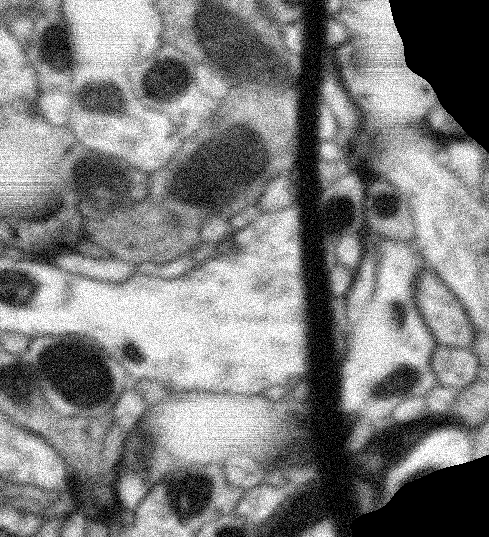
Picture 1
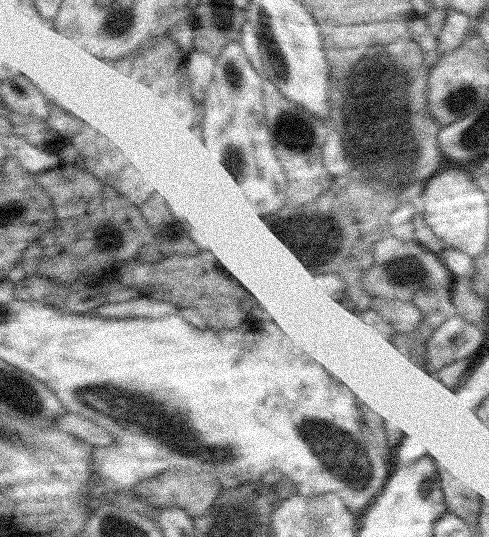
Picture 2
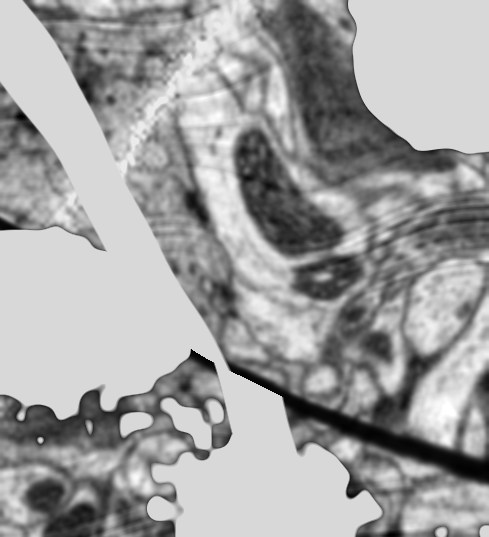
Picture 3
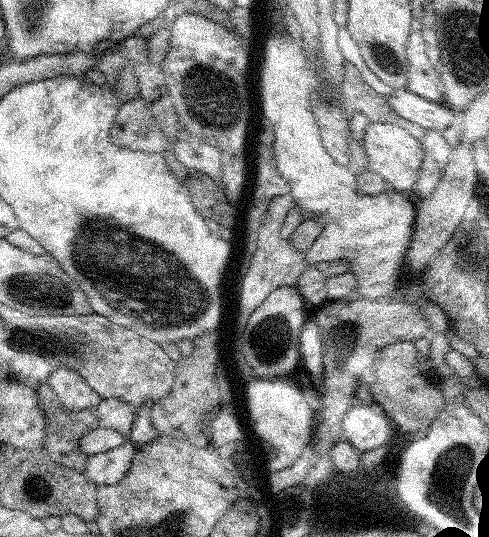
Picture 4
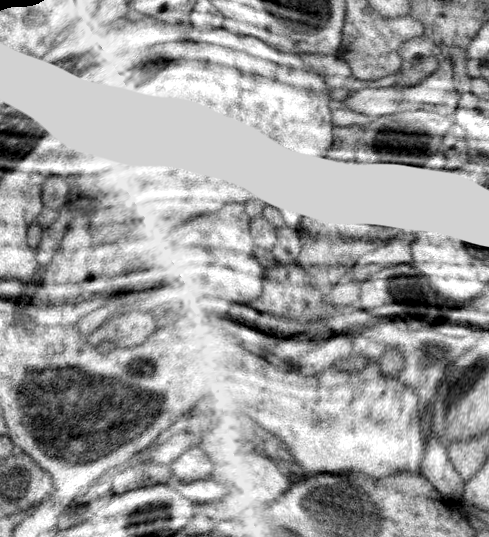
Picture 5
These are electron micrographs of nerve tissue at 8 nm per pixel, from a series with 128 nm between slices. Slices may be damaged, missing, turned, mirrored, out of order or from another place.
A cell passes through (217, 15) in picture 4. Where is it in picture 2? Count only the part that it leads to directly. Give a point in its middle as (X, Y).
(219, 15)

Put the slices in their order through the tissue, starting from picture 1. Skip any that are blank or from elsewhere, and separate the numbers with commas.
1, 2, 3, 4, 5

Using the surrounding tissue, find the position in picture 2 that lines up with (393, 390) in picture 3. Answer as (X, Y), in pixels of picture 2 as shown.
(372, 472)

